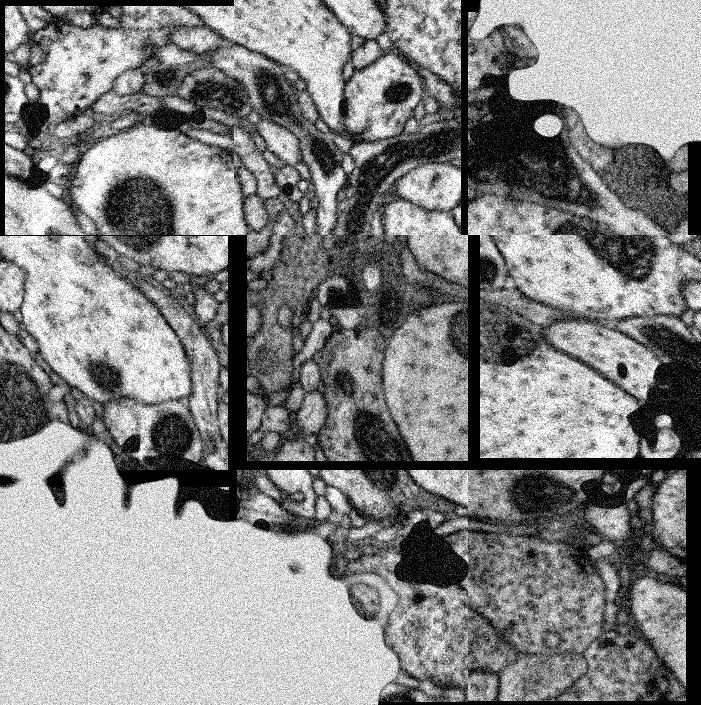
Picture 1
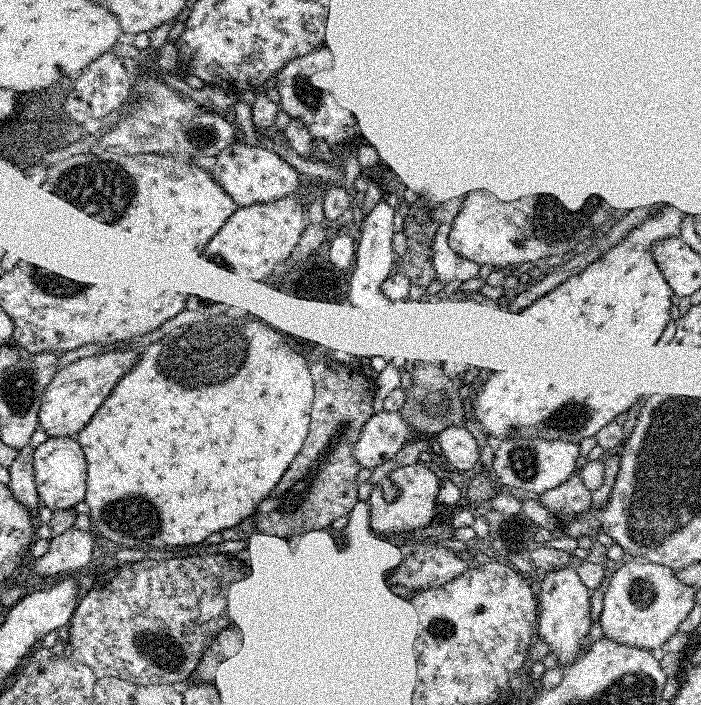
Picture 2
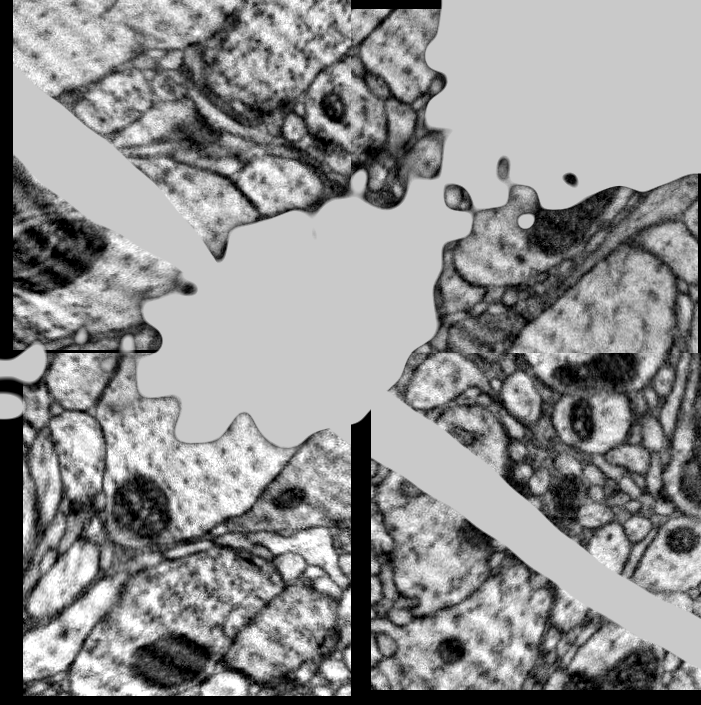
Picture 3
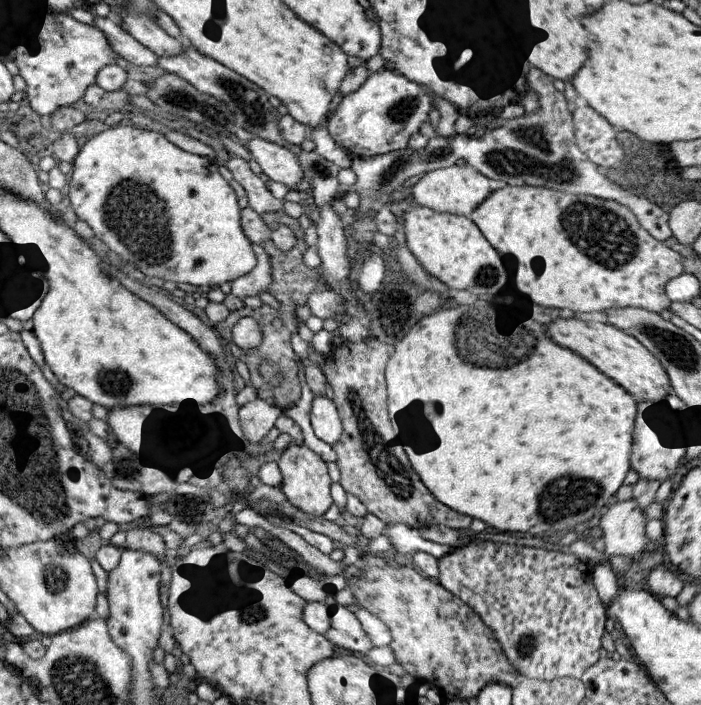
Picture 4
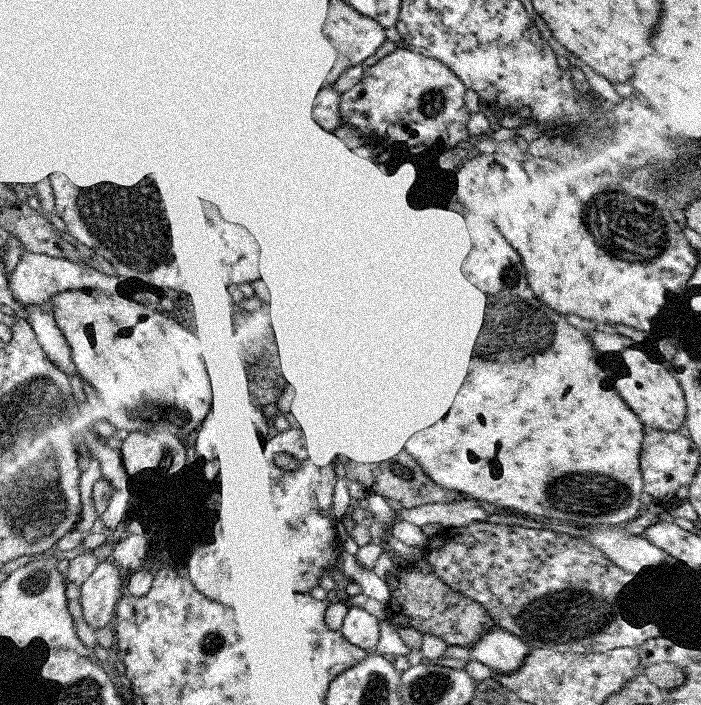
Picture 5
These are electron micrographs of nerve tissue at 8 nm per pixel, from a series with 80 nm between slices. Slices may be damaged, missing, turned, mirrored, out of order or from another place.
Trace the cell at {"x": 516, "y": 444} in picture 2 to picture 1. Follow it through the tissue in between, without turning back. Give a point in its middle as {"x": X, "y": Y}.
{"x": 166, "y": 440}

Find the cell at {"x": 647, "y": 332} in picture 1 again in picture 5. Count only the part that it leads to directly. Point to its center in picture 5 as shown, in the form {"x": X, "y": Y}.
{"x": 695, "y": 373}

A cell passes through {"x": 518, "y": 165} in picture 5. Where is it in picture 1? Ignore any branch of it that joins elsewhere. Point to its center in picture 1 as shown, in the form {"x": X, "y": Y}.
{"x": 442, "y": 187}

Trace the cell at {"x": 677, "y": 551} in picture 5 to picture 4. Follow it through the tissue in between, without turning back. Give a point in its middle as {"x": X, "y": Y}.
{"x": 625, "y": 532}

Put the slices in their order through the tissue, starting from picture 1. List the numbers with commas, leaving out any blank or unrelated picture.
1, 4, 2, 3, 5

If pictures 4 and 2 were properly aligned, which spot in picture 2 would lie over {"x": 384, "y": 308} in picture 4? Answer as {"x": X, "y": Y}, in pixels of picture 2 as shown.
{"x": 325, "y": 295}

